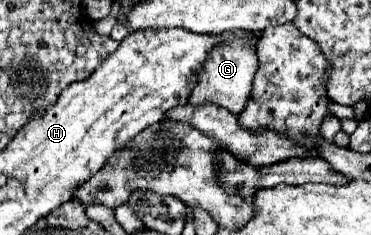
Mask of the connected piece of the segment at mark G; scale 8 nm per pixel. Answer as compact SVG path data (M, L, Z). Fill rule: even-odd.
M250 38L240 40L240 42L224 42L214 46L208 56L204 66L196 68L194 72L198 74L196 86L190 90L190 102L192 104L204 104L212 102L222 108L228 108L234 114L240 114L248 102L248 92L252 90L252 80L258 68L258 58L256 58L256 46Z

